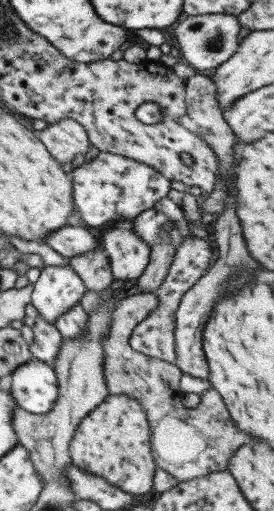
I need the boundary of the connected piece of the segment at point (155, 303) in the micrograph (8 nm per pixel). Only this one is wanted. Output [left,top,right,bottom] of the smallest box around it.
[103,293,251,483]

